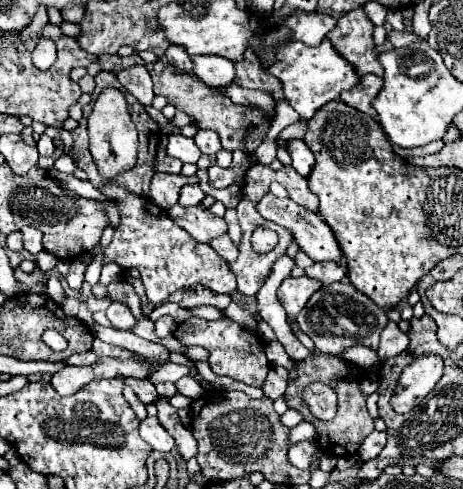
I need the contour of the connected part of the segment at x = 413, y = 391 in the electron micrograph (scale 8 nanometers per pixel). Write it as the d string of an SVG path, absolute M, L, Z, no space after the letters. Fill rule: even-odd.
M423 354L411 362L399 376L397 390L393 394L393 408L405 414L419 406L429 392L432 392L437 380L443 376L443 360L437 354Z

